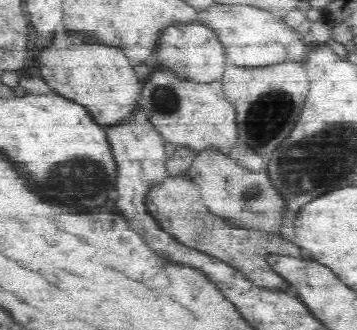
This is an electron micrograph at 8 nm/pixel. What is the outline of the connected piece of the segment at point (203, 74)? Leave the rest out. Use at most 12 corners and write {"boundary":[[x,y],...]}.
{"boundary":[[199,21],[168,23],[157,67],[195,82],[221,78],[224,49]]}

